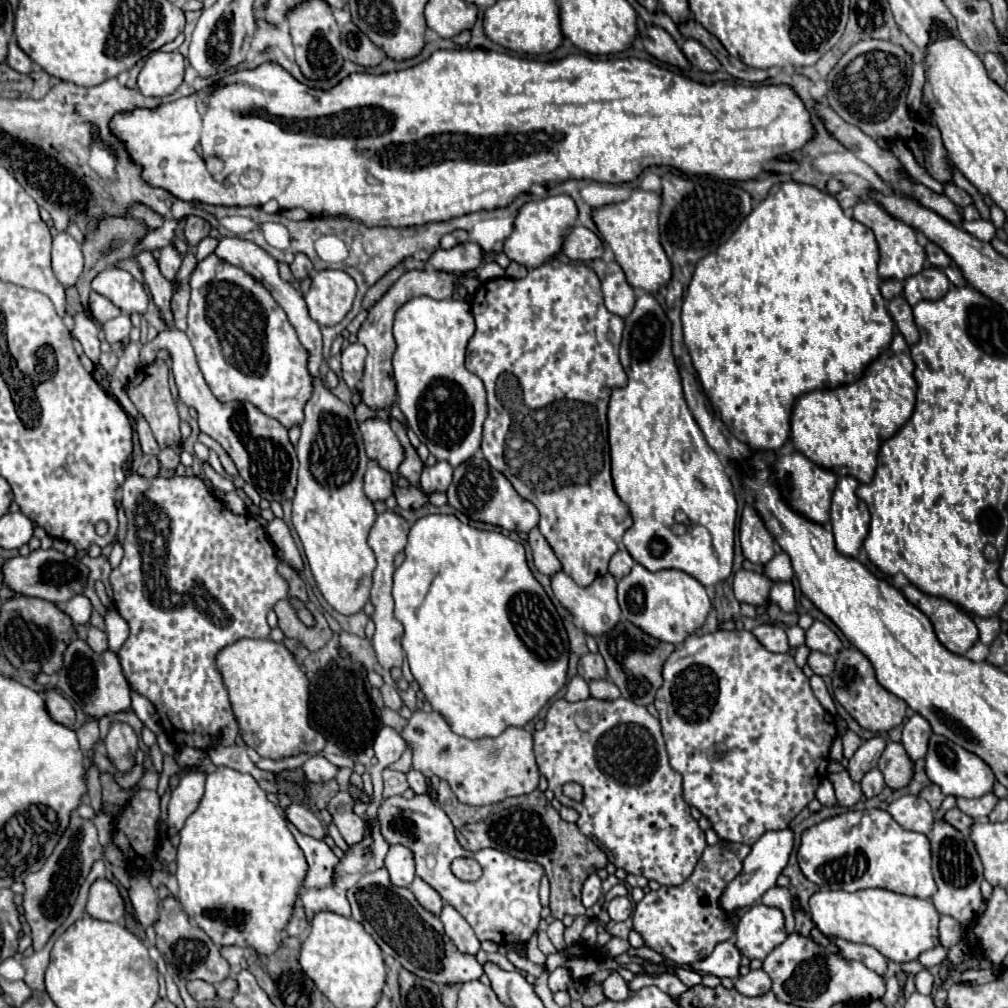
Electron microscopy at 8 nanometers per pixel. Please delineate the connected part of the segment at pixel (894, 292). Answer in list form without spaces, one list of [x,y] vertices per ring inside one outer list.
[[[884,280],[880,284],[880,292],[882,292],[882,296],[886,300],[892,300],[894,296],[900,296],[904,292],[904,282],[900,282],[900,280]]]

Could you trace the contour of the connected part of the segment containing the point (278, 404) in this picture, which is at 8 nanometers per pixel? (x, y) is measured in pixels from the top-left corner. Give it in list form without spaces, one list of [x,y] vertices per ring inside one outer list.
[[[214,252],[198,262],[190,278],[192,298],[188,310],[188,338],[194,346],[198,366],[204,374],[206,384],[220,402],[230,400],[248,400],[266,416],[276,418],[286,428],[302,424],[304,404],[312,394],[312,378],[308,374],[306,362],[308,354],[302,348],[296,330],[288,322],[286,312],[272,298],[272,294],[242,268],[220,260]]]

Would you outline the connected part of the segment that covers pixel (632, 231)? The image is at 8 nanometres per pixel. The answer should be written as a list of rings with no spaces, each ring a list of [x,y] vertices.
[[[634,190],[626,202],[596,208],[592,214],[600,234],[612,248],[616,262],[622,266],[628,284],[632,288],[642,288],[650,294],[658,292],[672,278],[672,266],[660,244],[660,232],[658,232],[660,204],[662,204],[662,198],[658,194]]]

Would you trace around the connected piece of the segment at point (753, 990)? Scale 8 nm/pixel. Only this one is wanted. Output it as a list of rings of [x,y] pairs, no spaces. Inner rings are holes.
[[[750,970],[746,976],[738,976],[734,980],[734,988],[744,996],[762,996],[772,988],[772,980],[764,970]]]

